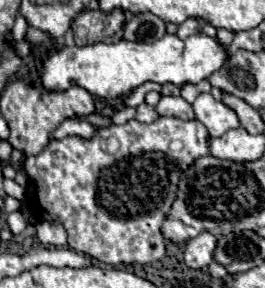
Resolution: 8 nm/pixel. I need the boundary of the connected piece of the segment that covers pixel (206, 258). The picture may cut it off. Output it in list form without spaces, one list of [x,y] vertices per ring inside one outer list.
[[[200,233],[196,239],[190,239],[186,243],[186,251],[184,251],[186,265],[192,269],[208,267],[214,259],[214,249],[216,249],[216,237],[208,233]]]

